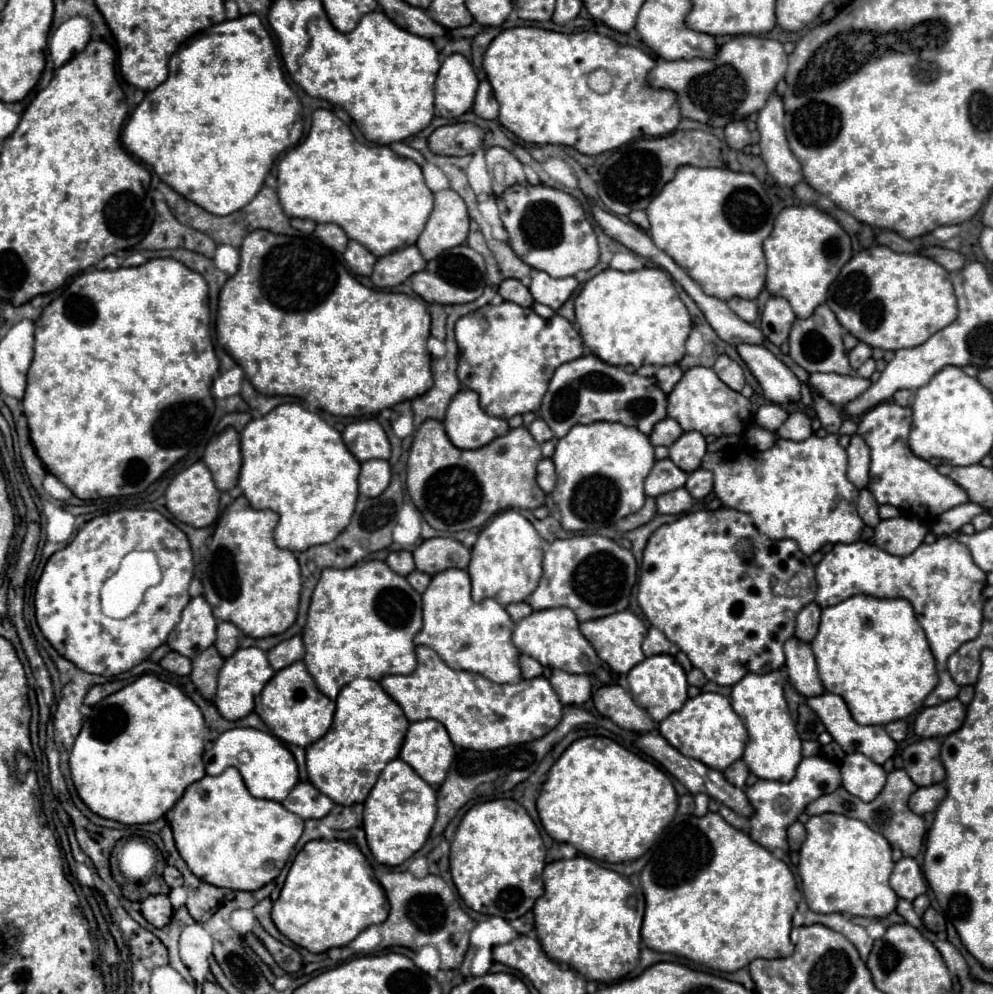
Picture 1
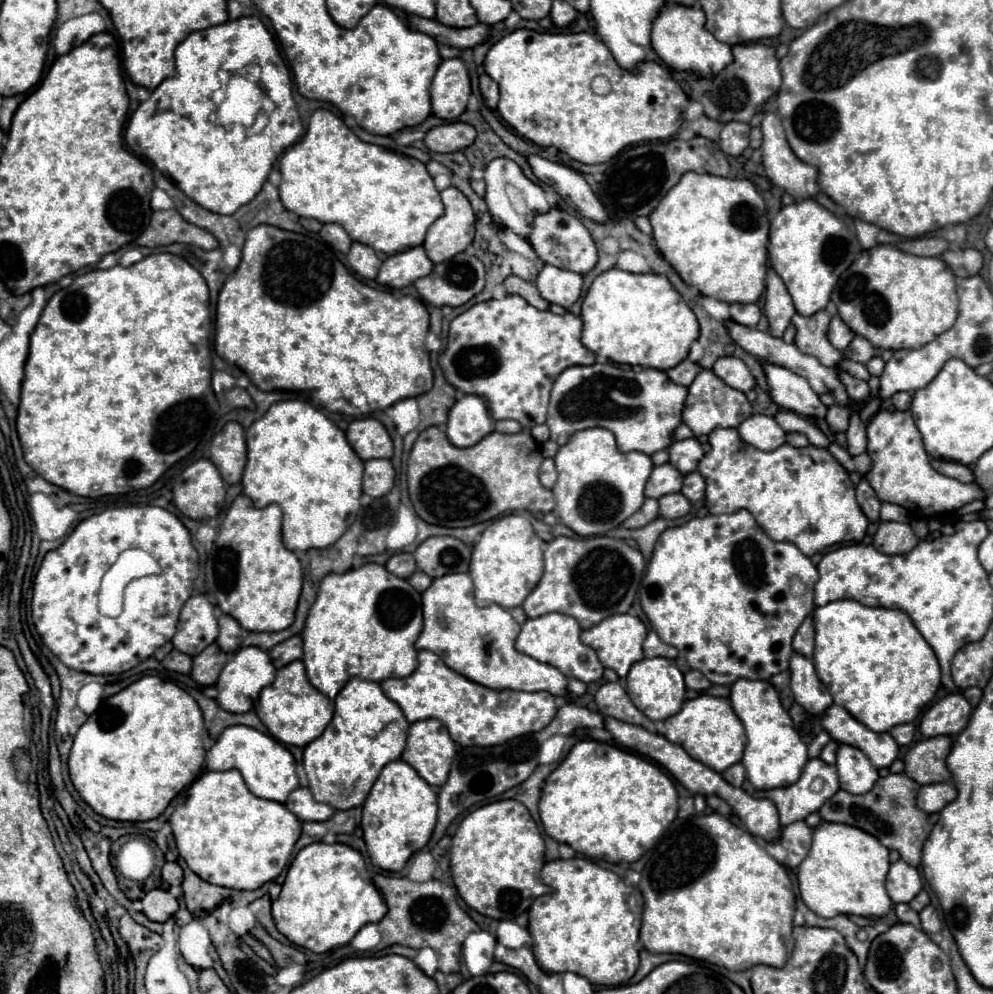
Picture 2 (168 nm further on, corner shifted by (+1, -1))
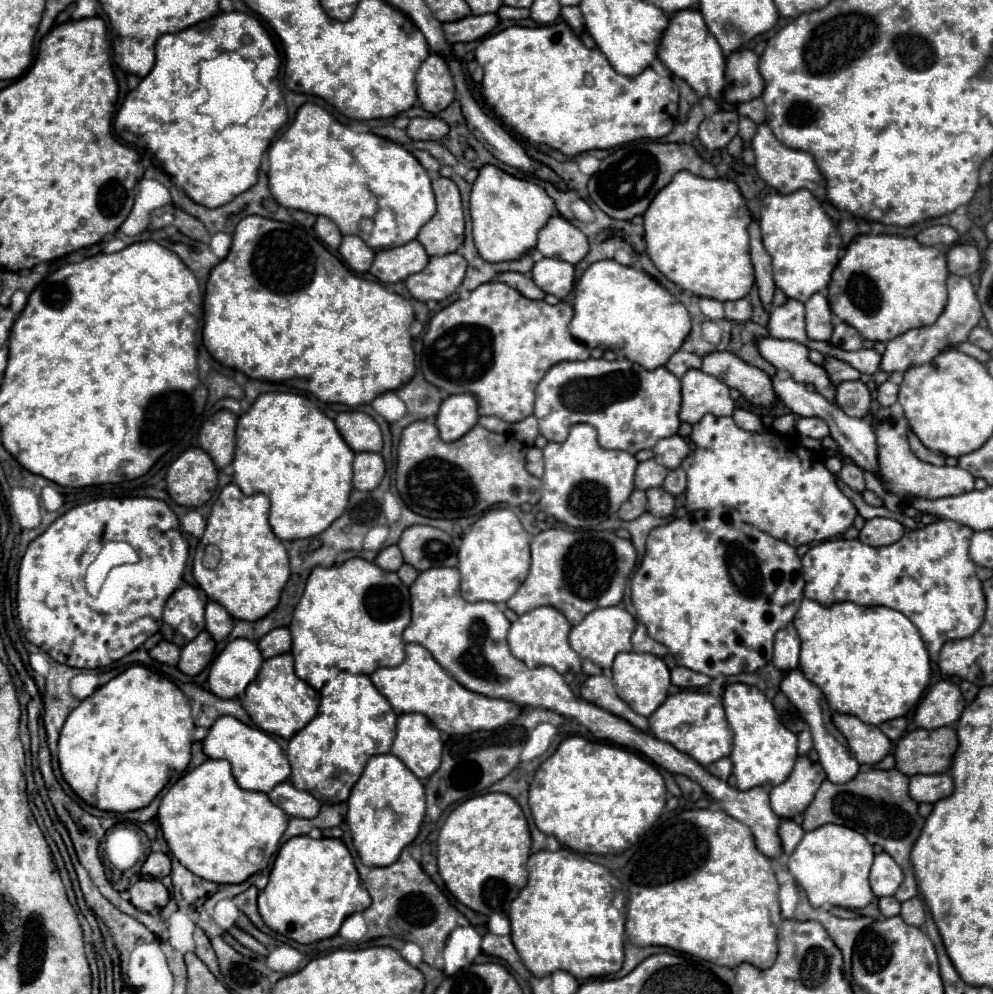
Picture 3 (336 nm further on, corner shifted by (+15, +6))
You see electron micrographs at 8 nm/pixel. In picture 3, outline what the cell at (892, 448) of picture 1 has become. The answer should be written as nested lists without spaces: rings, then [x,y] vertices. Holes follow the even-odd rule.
[[[903,416],[895,418],[893,424],[887,424],[887,422],[879,424],[875,428],[875,434],[877,434],[877,444],[879,444],[879,466],[881,466],[879,476],[881,476],[881,482],[887,490],[895,492],[903,500],[911,500],[915,496],[935,500],[935,498],[957,496],[957,494],[973,490],[975,478],[967,470],[963,470],[959,466],[933,466],[933,464],[919,460],[911,452],[909,442],[907,442],[907,420]]]

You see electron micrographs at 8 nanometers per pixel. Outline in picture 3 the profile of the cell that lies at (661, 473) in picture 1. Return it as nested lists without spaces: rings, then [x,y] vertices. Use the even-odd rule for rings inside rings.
[[[645,460],[639,462],[637,472],[635,472],[635,488],[637,490],[649,490],[649,488],[659,488],[667,476],[667,468],[659,466],[655,460]]]

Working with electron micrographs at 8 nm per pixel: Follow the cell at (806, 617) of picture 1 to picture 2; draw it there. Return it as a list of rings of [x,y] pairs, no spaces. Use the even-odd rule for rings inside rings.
[[[807,615],[793,637],[793,649],[805,657],[811,657],[813,645],[815,645],[815,623],[813,623],[813,617]]]

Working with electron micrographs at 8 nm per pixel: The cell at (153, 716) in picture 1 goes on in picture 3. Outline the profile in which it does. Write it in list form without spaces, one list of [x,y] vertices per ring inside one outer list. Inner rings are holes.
[[[133,664],[129,666],[125,672],[121,672],[119,676],[115,676],[113,680],[109,680],[107,684],[103,684],[101,688],[97,688],[89,698],[81,700],[81,704],[69,714],[69,718],[65,720],[65,726],[61,730],[61,736],[59,736],[59,766],[61,766],[61,772],[63,772],[63,778],[67,780],[67,784],[73,788],[73,792],[85,800],[87,804],[99,808],[99,810],[107,810],[107,812],[131,812],[131,810],[139,810],[139,808],[145,808],[151,804],[151,800],[163,790],[163,786],[175,778],[175,776],[181,776],[185,772],[185,768],[189,766],[189,760],[191,760],[191,732],[193,732],[193,718],[189,716],[189,700],[187,696],[167,678],[151,672],[149,668],[141,666],[141,664]]]

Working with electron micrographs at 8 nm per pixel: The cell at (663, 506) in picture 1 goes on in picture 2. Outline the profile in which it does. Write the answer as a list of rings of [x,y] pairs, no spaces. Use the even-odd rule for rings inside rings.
[[[681,493],[663,495],[659,499],[659,515],[665,519],[679,519],[679,517],[687,515],[689,509],[691,509],[691,503]]]

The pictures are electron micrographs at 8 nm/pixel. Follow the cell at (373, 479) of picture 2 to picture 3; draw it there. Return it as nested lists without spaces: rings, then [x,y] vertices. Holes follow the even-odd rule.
[[[359,452],[353,462],[353,486],[357,490],[375,490],[385,476],[383,456],[377,452]]]

